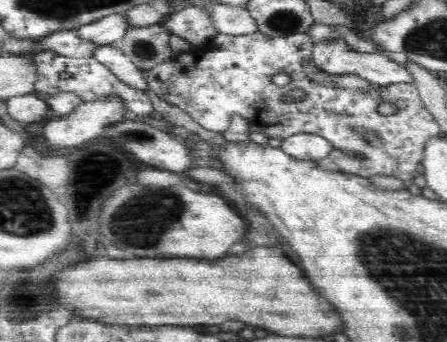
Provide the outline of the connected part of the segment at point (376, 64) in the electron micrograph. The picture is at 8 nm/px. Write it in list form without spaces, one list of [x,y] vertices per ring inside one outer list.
[[[342,38],[315,43],[311,55],[313,56],[313,62],[319,68],[331,74],[353,74],[353,76],[359,76],[359,78],[373,82],[373,84],[393,84],[399,81],[405,81],[405,83],[414,85],[410,70],[405,68],[404,65],[391,61],[381,52],[362,53],[349,49],[347,41]]]

